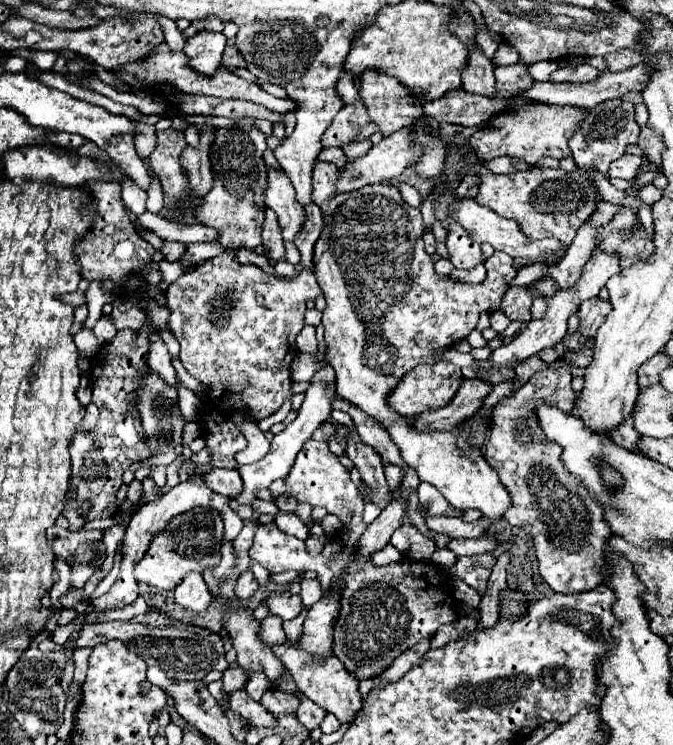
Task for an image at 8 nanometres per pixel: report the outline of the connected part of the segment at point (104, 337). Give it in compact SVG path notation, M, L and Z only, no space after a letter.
M101 316L101 320L99 320L99 322L95 324L95 328L93 328L93 334L97 336L99 344L107 344L107 342L111 342L111 340L115 338L117 328L113 326L113 322L111 322L107 316Z

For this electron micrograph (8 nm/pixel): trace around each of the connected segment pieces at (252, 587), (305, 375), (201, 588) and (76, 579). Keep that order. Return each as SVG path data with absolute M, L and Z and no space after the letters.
M243 572L237 580L237 586L235 586L235 594L239 600L247 600L255 594L255 590L259 588L259 582L257 578L253 576L253 572Z
M299 354L293 364L291 364L291 380L293 382L309 382L311 374L317 372L321 364L317 364L315 360L311 360L309 354Z
M189 572L189 576L185 576L181 584L177 584L175 600L193 612L203 612L211 602L211 594L203 582L203 576L197 572Z
M77 566L77 568L73 570L73 574L71 574L71 586L83 588L91 574L93 574L93 568L89 568L89 566Z

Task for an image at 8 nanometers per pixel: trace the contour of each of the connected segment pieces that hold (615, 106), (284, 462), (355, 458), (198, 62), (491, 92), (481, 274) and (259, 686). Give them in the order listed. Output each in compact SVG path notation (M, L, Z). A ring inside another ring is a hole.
M617 98L617 100L607 100L607 102L597 104L597 106L591 110L591 114L589 114L589 118L583 122L581 130L569 140L569 148L571 148L571 152L573 152L573 160L575 160L577 168L579 168L581 172L585 172L587 178L589 178L589 172L603 172L603 176L609 176L609 172L607 172L607 170L609 170L609 164L625 154L625 146L627 146L627 144L635 144L635 142L637 142L639 132L641 132L641 128L639 128L637 122L635 122L635 106L633 106L631 102L623 102L623 100L619 100L619 98Z
M327 364L323 366L311 380L311 388L305 392L305 400L303 400L303 406L297 414L297 418L281 432L273 438L271 442L271 450L267 452L265 458L261 458L259 462L255 464L245 464L245 466L239 466L239 474L243 478L243 492L237 494L233 500L237 504L253 504L257 500L257 492L263 490L263 488L269 488L271 482L279 480L279 478L285 478L289 474L289 468L293 466L293 460L297 456L297 452L301 450L301 446L305 444L305 440L311 438L311 434L317 430L317 426L329 418L329 412L331 412L331 400L333 400L333 394L335 394L335 372L333 368Z
M347 428L345 440L347 440L347 456L361 470L361 478L373 490L373 502L379 508L385 508L385 504L391 500L391 492L387 488L387 482L385 482L381 456L371 446L355 440L355 430L353 428Z
M201 30L193 34L185 44L185 54L195 72L213 74L221 66L221 54L225 50L227 38L221 32Z
M481 48L469 56L469 64L465 72L461 74L463 78L463 90L471 94L481 94L495 98L495 76L493 76L493 64L489 58L483 56Z
M479 264L479 266L475 266L475 268L471 268L471 270L453 270L453 272L449 274L449 278L451 278L453 282L479 284L479 282L485 280L485 266Z
M255 672L253 676L251 676L251 680L249 680L249 684L245 686L245 690L247 690L247 694L253 698L253 700L261 700L261 696L265 694L265 690L269 690L271 688L271 684L269 684L269 680L265 678L265 674L263 672Z

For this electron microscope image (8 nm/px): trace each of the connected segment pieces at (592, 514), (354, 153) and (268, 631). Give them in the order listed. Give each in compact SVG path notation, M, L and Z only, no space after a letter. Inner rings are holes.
M565 350L561 360L565 362L561 368L535 372L527 384L515 392L515 396L497 404L489 424L485 460L499 472L499 478L509 488L513 500L503 518L511 526L529 532L533 538L539 574L555 592L575 594L593 590L603 582L595 568L603 564L603 546L611 536L611 530L603 520L603 508L597 504L597 500L593 500L581 480L567 472L561 464L561 448L555 444L545 444L535 422L535 400L547 400L563 412L573 408L575 392L571 388L571 370L587 368L593 360L593 350ZM497 426L503 428L497 430Z
M367 139L362 142L350 142L349 144L342 145L341 149L344 151L347 160L352 162L366 154L371 147L372 143Z
M265 616L263 618L263 622L261 622L261 638L269 644L269 646L273 646L273 644L277 644L277 642L283 642L285 640L285 632L283 632L283 620L281 618L277 618L277 616Z

